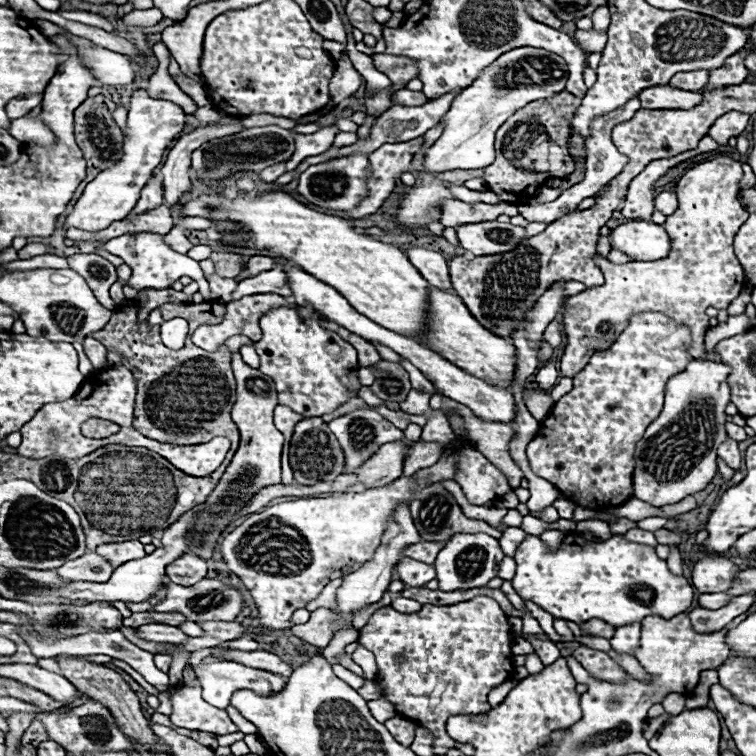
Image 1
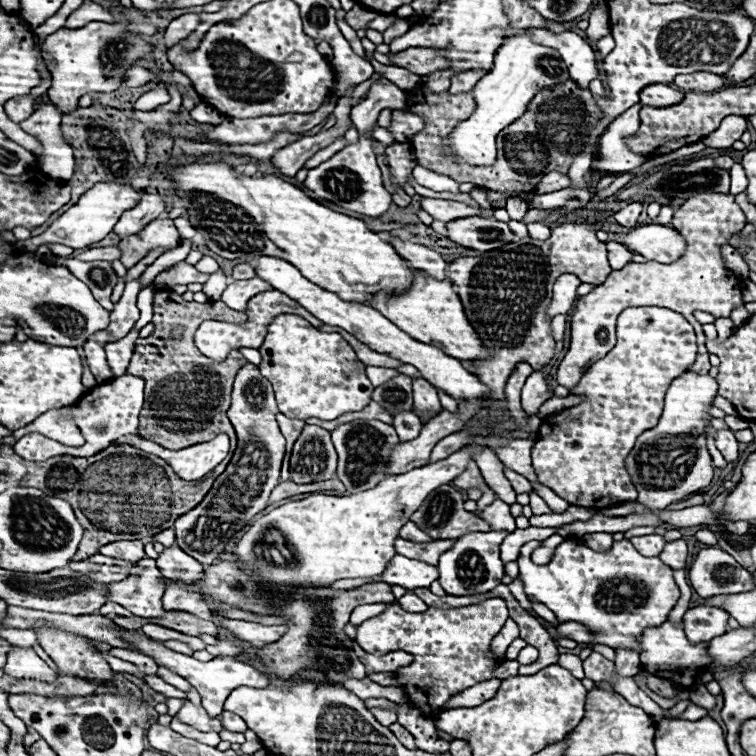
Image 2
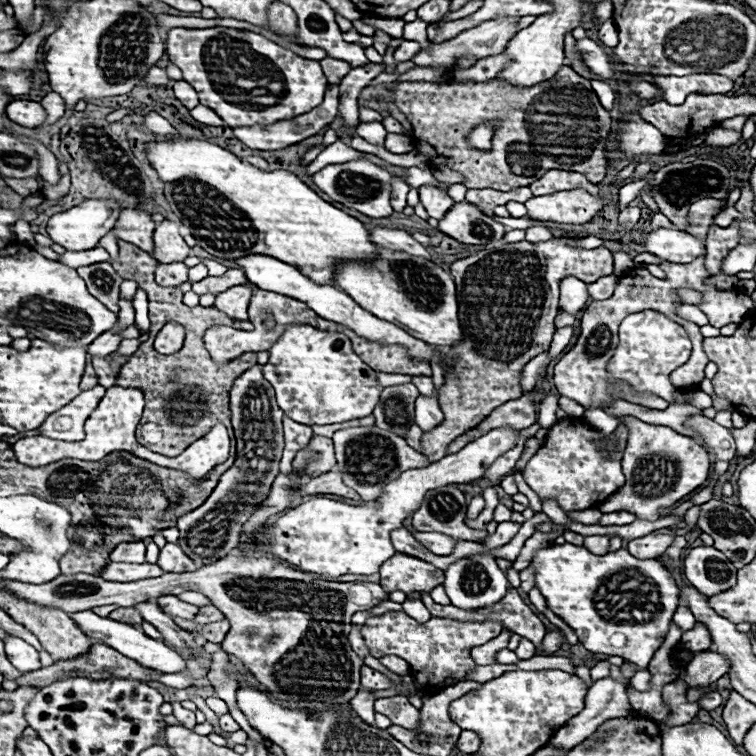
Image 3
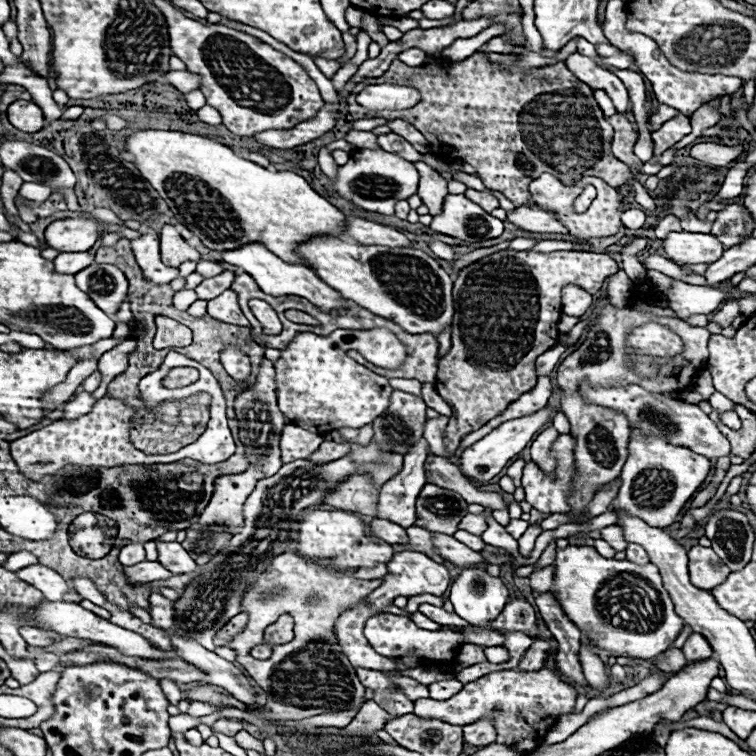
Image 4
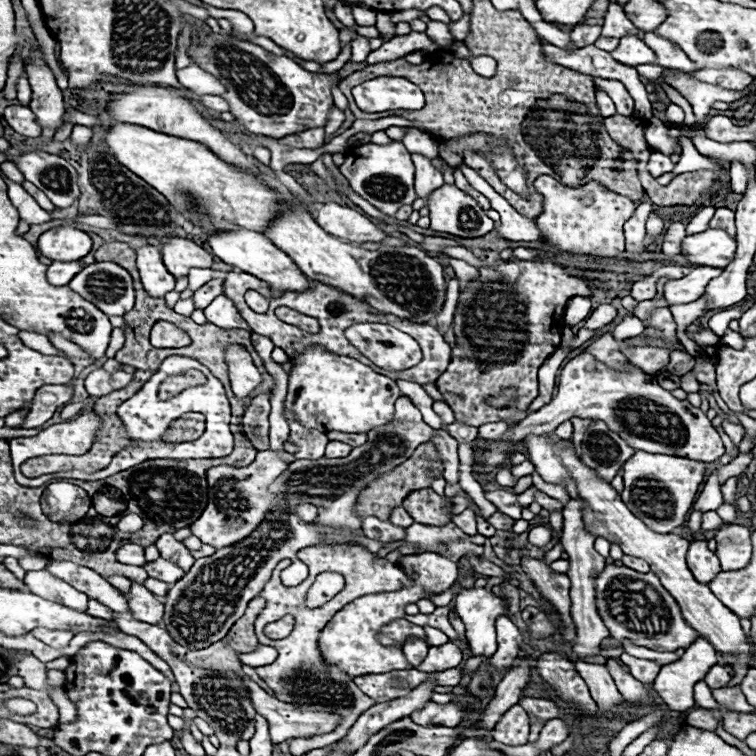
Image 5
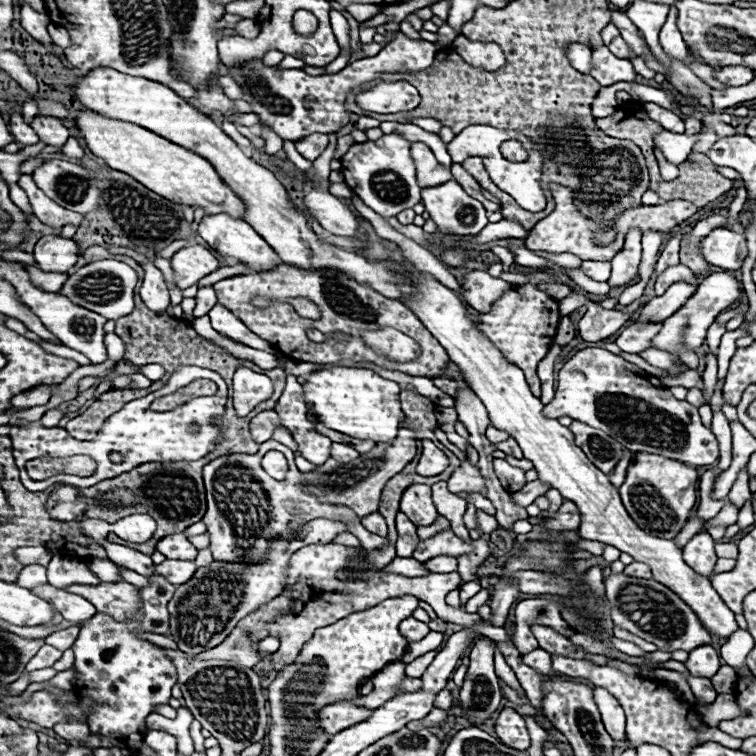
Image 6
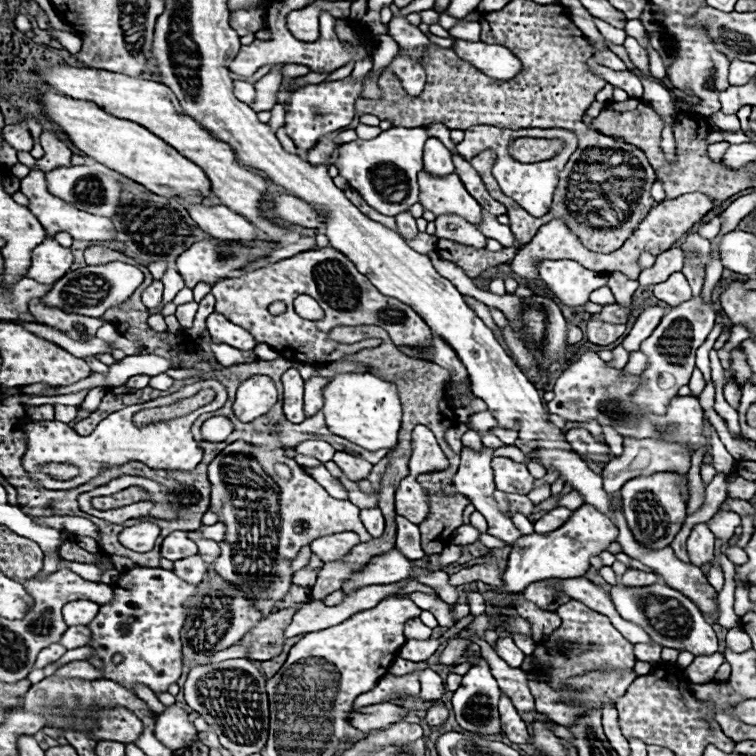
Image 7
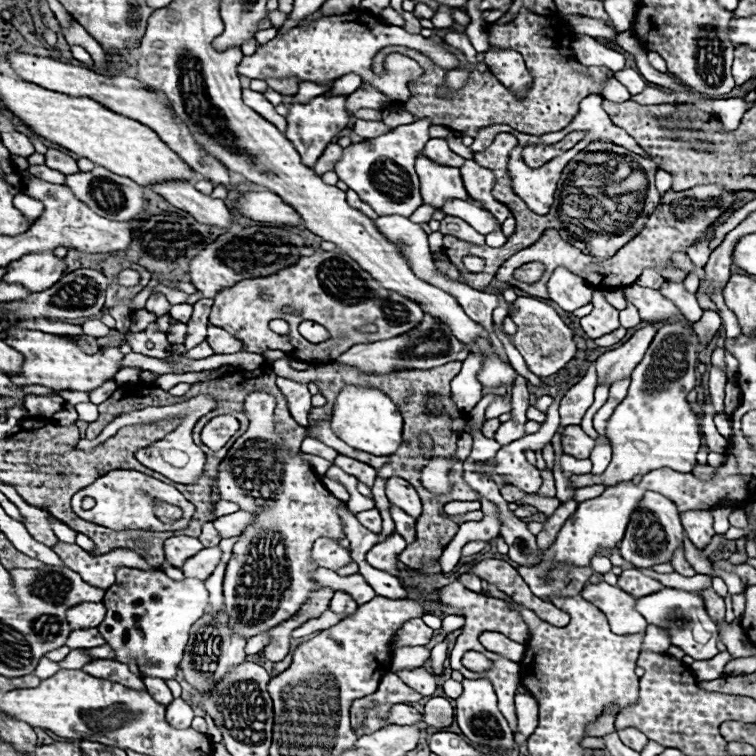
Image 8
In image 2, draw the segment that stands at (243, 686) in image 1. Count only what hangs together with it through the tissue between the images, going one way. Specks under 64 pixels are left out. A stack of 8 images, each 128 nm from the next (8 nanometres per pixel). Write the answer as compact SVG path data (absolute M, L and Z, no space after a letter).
M144 634L140 638L132 638L134 640L134 646L136 646L136 652L142 652L146 656L152 656L156 660L156 664L160 666L166 666L168 670L184 676L202 696L202 706L208 710L210 716L220 716L224 712L224 702L228 698L228 692L232 692L232 688L238 688L238 686L256 686L256 688L268 688L272 684L270 676L260 672L256 666L252 664L244 664L244 662L236 662L234 658L230 656L220 656L220 658L214 658L210 662L200 662L192 656L184 656L184 654L178 654L178 652L172 652L168 648L164 648L162 644L146 638Z

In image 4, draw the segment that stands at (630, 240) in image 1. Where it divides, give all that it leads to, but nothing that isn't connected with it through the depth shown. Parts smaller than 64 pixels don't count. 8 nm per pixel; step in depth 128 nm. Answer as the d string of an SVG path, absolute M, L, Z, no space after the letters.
M670 232L662 240L662 250L666 258L676 264L712 264L724 252L722 244L712 234L696 232Z

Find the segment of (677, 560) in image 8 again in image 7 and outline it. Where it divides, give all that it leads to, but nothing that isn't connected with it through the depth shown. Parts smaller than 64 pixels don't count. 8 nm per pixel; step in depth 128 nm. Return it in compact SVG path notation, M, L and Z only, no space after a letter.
M718 472L718 474L712 478L712 482L708 484L702 506L700 506L694 514L690 514L690 516L686 518L682 530L676 534L676 538L674 538L672 544L670 544L672 550L676 552L676 556L680 556L680 560L688 562L688 554L686 554L686 548L684 548L686 538L690 536L690 532L692 532L692 528L694 528L696 524L708 522L708 520L718 512L720 504L728 498L728 484L730 484L732 480L734 480L734 472Z

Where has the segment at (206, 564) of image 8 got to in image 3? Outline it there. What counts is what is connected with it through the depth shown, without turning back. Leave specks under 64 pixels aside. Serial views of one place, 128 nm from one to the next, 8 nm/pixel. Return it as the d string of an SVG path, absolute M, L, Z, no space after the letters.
M108 562L98 576L112 582L128 582L128 580L144 580L152 576L162 576L164 572L156 564L120 564L120 562Z

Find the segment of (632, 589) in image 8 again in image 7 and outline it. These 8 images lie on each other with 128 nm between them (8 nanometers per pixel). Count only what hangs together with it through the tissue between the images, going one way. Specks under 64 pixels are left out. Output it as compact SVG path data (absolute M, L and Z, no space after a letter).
M628 568L622 576L624 586L644 586L644 584L656 584L658 576L654 572L644 572L644 570L632 570Z

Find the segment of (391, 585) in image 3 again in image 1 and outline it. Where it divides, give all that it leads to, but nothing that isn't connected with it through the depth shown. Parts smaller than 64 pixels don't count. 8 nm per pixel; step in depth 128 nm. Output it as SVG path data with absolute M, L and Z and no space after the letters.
M402 558L400 564L396 566L396 572L398 572L398 578L412 588L420 588L426 582L436 578L436 570L432 564L424 564L412 558Z

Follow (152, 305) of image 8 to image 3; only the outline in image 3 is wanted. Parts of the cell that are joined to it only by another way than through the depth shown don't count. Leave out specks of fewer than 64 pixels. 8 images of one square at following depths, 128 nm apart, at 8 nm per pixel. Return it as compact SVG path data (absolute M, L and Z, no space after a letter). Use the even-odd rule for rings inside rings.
M124 208L120 212L118 224L114 232L120 240L126 240L130 244L136 244L144 252L152 252L152 232L156 228L156 222L152 220L152 214L138 208ZM172 262L172 264L158 264L156 266L156 282L160 286L180 286L182 282L188 282L188 266L184 262Z

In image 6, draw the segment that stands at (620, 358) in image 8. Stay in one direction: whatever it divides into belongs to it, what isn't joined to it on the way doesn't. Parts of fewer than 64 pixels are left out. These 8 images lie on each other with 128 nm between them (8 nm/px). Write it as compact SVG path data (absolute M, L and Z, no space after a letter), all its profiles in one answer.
M674 282L666 294L662 294L660 298L652 298L642 310L640 310L640 318L648 320L648 322L662 322L668 316L672 316L674 312L678 312L686 300L696 292L696 284L690 282Z

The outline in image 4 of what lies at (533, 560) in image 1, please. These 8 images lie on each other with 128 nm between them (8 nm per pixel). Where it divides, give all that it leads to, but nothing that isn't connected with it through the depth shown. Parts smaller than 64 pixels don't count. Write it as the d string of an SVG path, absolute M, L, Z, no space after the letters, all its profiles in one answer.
M592 546L556 548L554 584L550 592L588 642L614 656L652 660L672 646L684 624L676 616L670 594L662 586L660 572L654 564L640 566L630 560L608 560Z

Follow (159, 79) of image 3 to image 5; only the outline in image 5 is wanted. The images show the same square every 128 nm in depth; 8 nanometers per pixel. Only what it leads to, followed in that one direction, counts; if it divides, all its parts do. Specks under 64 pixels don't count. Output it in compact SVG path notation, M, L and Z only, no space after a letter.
M194 64L178 70L176 76L178 76L178 82L182 84L182 88L186 88L198 96L202 96L202 94L222 96L224 94L224 86L220 84L220 80L216 80L214 76L208 76L208 72L196 68Z

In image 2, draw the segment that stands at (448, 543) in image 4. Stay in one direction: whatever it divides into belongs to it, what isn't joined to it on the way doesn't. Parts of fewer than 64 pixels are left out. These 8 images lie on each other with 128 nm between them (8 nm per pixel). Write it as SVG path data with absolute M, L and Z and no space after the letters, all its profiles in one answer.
M406 522L402 528L400 528L400 538L404 540L412 540L412 542L424 542L424 540L432 540L430 536L426 536L414 522Z

